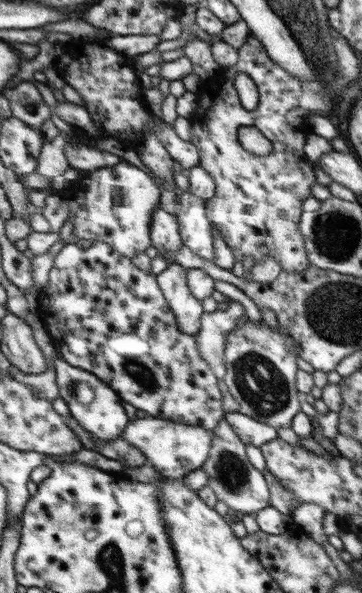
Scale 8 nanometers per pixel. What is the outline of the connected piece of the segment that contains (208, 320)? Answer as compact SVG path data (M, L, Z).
M231 303L224 311L219 309L212 313L204 311L200 316L201 327L195 334L195 340L200 346L201 355L218 377L224 377L227 373L225 365L227 336L237 326L242 309L241 305Z

